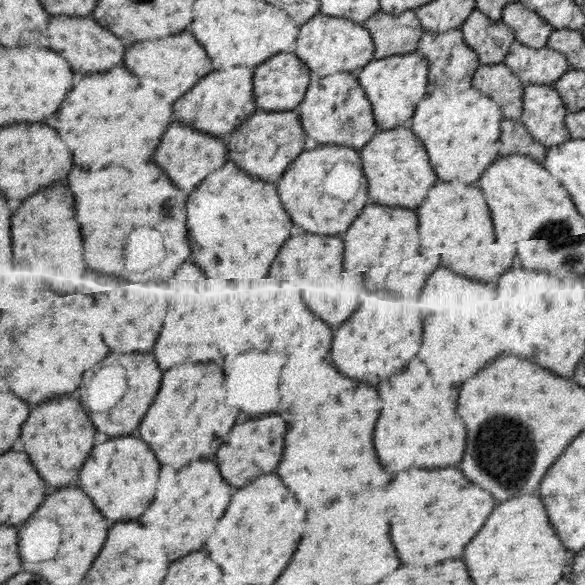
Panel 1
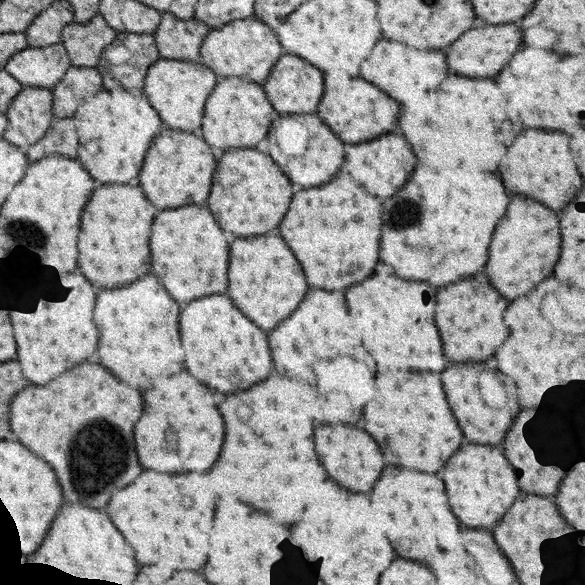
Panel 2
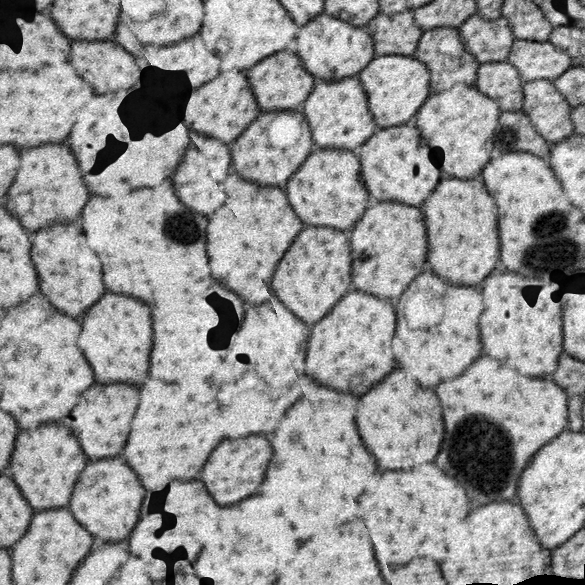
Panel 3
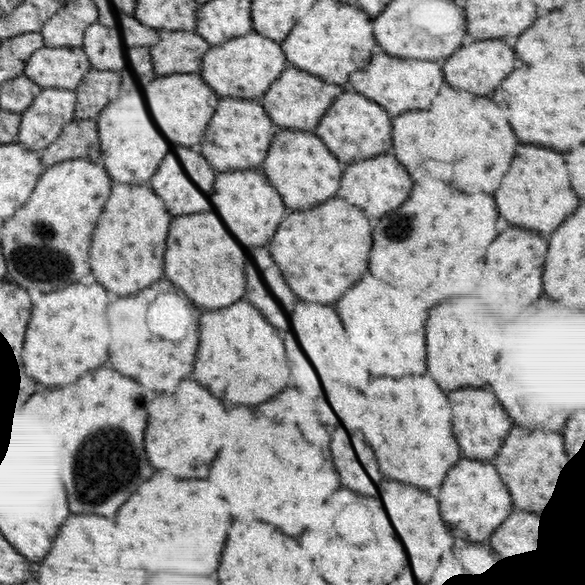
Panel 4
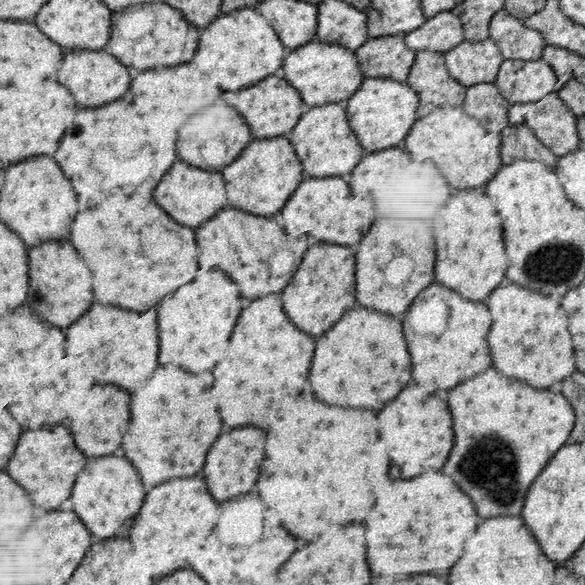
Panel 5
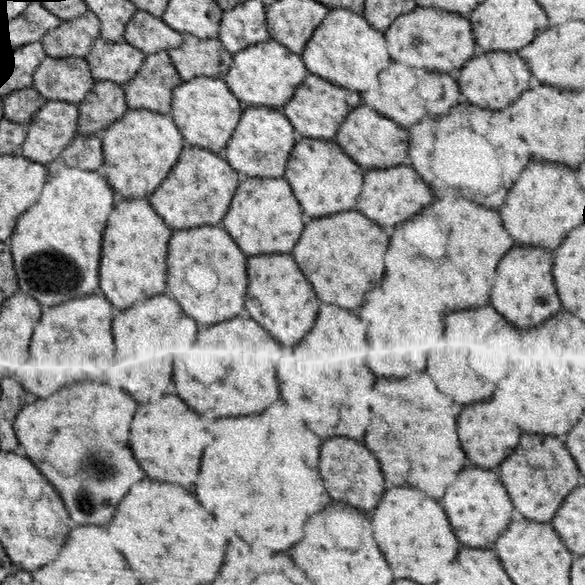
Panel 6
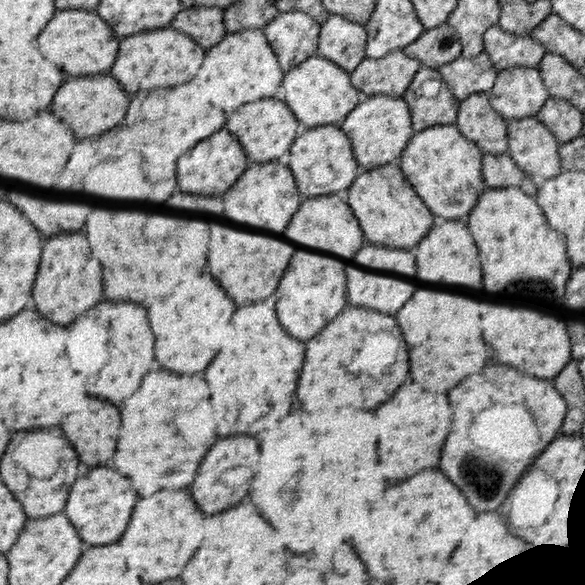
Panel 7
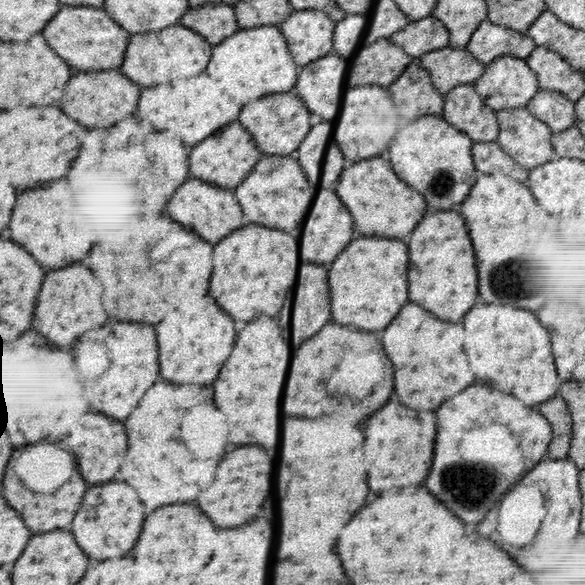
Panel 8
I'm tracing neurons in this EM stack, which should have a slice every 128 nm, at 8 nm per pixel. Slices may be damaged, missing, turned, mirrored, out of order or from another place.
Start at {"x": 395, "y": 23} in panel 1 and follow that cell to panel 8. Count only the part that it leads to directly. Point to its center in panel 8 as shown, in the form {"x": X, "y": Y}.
{"x": 381, "y": 65}

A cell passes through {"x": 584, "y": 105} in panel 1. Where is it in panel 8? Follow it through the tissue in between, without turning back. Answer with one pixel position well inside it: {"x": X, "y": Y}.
{"x": 559, "y": 112}

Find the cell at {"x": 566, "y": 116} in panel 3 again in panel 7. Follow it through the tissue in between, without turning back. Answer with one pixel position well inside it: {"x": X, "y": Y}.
{"x": 532, "y": 143}

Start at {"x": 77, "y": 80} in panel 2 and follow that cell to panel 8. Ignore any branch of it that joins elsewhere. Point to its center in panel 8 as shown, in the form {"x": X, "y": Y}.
{"x": 464, "y": 108}

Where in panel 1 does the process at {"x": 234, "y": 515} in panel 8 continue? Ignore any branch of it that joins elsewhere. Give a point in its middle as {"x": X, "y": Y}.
{"x": 256, "y": 449}

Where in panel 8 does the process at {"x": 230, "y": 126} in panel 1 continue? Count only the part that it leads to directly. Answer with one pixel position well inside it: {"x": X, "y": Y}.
{"x": 226, "y": 159}

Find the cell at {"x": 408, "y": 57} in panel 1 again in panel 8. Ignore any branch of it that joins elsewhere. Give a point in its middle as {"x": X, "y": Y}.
{"x": 365, "y": 120}

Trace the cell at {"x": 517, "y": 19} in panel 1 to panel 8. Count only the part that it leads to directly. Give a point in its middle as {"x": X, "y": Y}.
{"x": 492, "y": 40}

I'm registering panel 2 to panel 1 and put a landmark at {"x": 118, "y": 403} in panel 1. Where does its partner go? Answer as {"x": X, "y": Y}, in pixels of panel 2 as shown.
{"x": 480, "y": 405}

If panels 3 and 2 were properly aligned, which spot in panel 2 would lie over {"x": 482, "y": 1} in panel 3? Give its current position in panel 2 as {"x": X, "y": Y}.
{"x": 98, "y": 10}

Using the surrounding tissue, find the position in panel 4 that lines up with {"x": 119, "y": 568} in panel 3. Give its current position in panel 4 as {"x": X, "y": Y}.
{"x": 460, "y": 563}

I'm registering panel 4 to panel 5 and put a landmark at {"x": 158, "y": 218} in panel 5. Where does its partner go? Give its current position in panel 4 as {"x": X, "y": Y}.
{"x": 409, "y": 218}

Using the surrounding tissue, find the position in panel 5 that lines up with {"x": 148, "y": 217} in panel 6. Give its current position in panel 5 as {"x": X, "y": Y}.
{"x": 450, "y": 212}

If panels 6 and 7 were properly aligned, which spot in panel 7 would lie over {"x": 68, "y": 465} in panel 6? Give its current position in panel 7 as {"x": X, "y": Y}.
{"x": 514, "y": 446}

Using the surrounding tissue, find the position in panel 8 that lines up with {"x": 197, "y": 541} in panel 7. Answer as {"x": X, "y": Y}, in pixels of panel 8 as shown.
{"x": 212, "y": 549}

